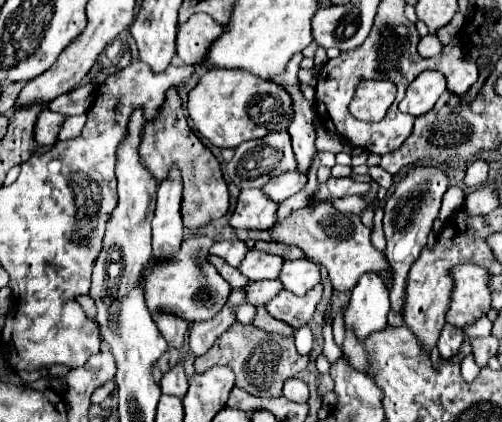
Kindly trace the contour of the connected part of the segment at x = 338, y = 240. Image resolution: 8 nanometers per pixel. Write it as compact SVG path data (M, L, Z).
M316 202L306 208L300 208L286 216L284 220L280 220L278 224L274 224L268 232L272 240L296 246L304 254L308 254L310 260L326 266L328 278L336 292L352 290L360 276L366 272L376 272L384 280L384 284L392 280L390 264L384 252L376 250L374 244L370 242L370 230L360 222L360 216L346 216L338 212L330 202Z

